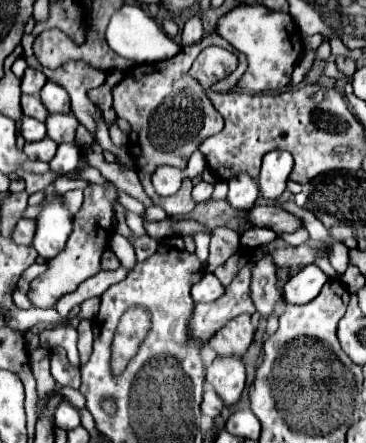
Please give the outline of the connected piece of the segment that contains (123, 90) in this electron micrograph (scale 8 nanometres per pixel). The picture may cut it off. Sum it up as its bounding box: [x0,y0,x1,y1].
[112,33,246,217]

